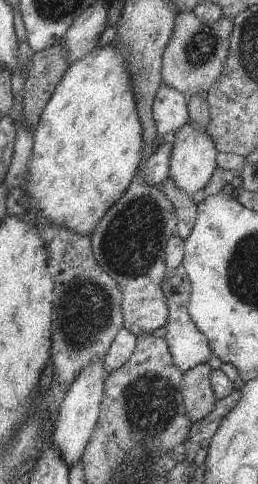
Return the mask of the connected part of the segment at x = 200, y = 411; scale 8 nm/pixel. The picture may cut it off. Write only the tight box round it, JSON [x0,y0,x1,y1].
[182,363,217,423]

